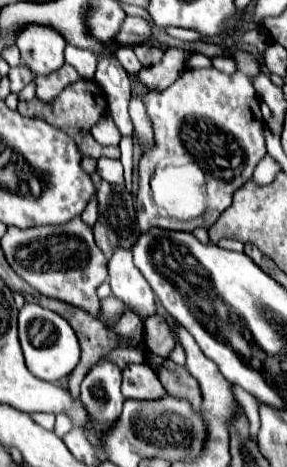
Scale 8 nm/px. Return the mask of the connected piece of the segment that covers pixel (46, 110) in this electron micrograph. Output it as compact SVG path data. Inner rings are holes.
M80 79L72 85L68 85L52 103L40 103L38 99L32 99L32 101L20 101L18 103L18 111L20 115L24 117L40 117L44 119L46 123L58 127L58 129L64 129L64 133L76 141L76 145L80 147L80 133L78 131L90 131L92 125L96 125L100 121L100 117L106 113L106 95L102 91L102 87L96 83L96 81L90 81L90 79Z

